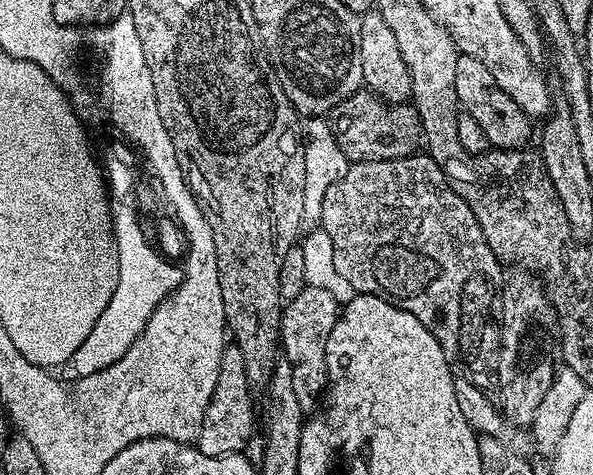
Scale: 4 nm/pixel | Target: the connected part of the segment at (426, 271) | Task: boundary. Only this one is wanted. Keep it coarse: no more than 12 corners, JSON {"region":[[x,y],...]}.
{"region":[[428,153],[354,162],[320,229],[354,291],[498,389],[502,263]]}

